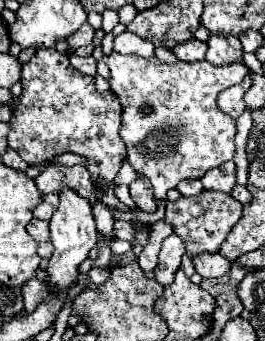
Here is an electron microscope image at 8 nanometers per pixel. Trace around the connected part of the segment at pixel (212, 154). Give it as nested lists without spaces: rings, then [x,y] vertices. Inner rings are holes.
[[[109,54],[97,60],[97,72],[109,82],[111,90],[119,96],[123,106],[123,124],[121,124],[121,138],[127,146],[127,162],[133,170],[151,180],[155,198],[165,200],[165,194],[171,188],[177,188],[181,180],[187,178],[201,178],[207,170],[227,162],[235,154],[235,120],[223,114],[217,106],[217,94],[229,86],[239,84],[249,68],[245,64],[231,64],[227,68],[213,66],[207,60],[203,62],[177,62],[173,66],[159,62],[155,56],[145,60],[141,56],[123,56],[123,54]],[[141,104],[149,104],[153,108],[151,114],[141,112]]]

